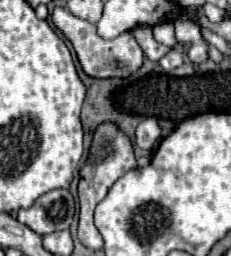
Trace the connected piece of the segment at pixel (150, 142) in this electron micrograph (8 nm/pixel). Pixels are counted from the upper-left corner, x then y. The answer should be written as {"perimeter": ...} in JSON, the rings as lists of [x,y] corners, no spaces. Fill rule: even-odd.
{"perimeter":[[[142,119],[137,126],[137,133],[135,133],[135,143],[141,149],[151,151],[161,139],[161,127],[157,123],[157,119]]]}

